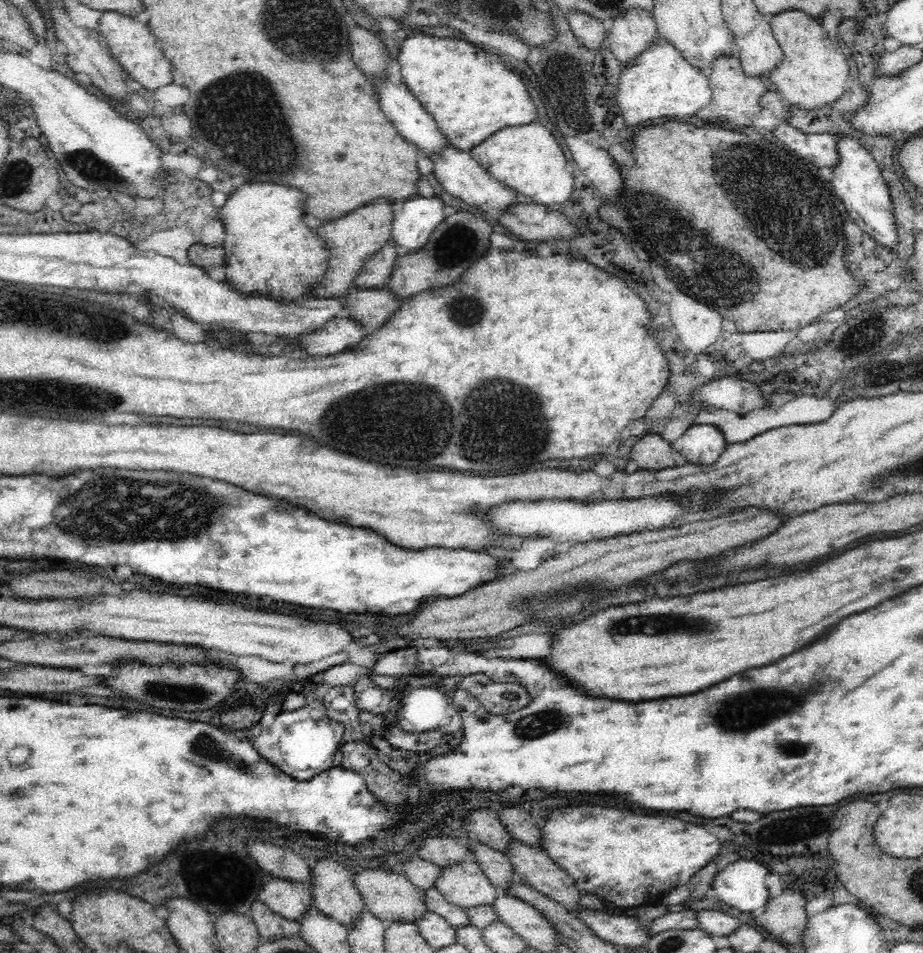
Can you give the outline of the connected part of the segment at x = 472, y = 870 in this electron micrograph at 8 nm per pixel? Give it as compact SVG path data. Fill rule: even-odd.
M462 861L443 868L436 889L448 903L457 904L466 912L478 906L493 905L502 895L476 861Z

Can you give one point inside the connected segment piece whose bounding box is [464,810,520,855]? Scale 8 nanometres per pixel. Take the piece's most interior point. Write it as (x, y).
(487, 826)

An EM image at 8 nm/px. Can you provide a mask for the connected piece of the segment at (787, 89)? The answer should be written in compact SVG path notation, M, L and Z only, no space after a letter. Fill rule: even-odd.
M788 11L773 17L771 25L786 57L784 63L770 74L784 106L813 111L836 102L848 89L852 69L842 49L822 35L820 22L812 20L806 13Z

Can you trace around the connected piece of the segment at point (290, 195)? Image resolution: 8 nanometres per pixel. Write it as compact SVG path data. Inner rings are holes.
M248 180L244 182L232 196L218 208L220 218L224 221L226 236L223 244L194 243L188 250L191 264L198 265L224 265L226 280L234 285L240 292L269 292L278 298L300 298L306 295L310 284L318 282L329 259L324 241L309 226L306 226L304 218L308 196L292 186L286 184L274 184L274 182L256 182Z

